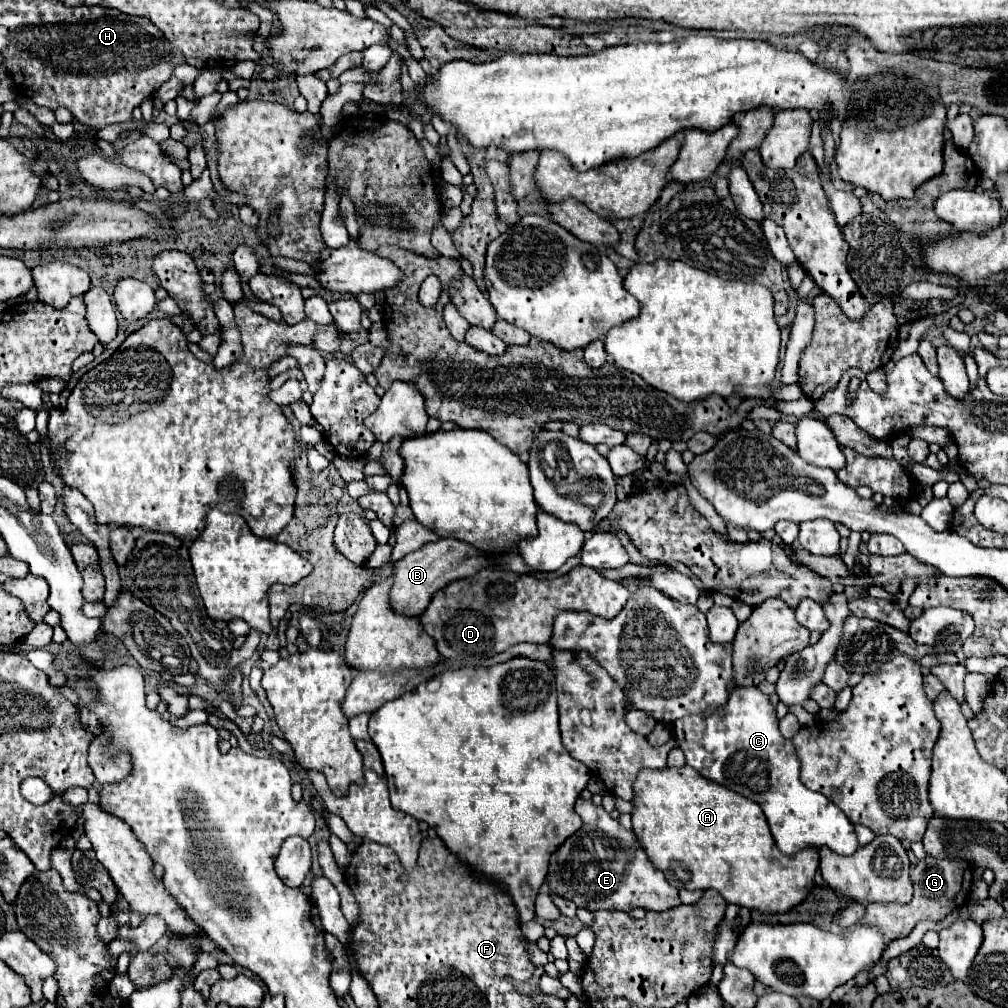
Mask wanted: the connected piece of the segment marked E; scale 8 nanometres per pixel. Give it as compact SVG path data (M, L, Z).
M578 798L574 806L584 826L572 834L550 858L548 886L566 900L572 900L578 908L594 910L622 910L644 908L652 912L664 912L680 906L680 896L662 874L648 862L636 834L624 830L602 806L594 806L590 800Z

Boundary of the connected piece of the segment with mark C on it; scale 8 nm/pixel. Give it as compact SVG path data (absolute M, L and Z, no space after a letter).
M736 686L736 690L732 690L732 694L726 702L726 708L716 710L708 718L690 714L690 716L676 720L674 734L680 744L680 750L686 756L688 766L698 770L704 778L714 780L714 782L750 798L752 802L760 804L762 812L766 814L774 842L782 854L796 854L804 848L822 848L822 846L826 846L832 852L842 854L842 856L852 856L858 850L856 830L854 830L854 824L848 820L848 816L842 814L838 810L838 806L832 804L826 796L808 790L800 782L800 762L798 762L796 750L794 750L792 742L780 734L776 710L770 704L770 698L766 694L762 694L756 686Z

